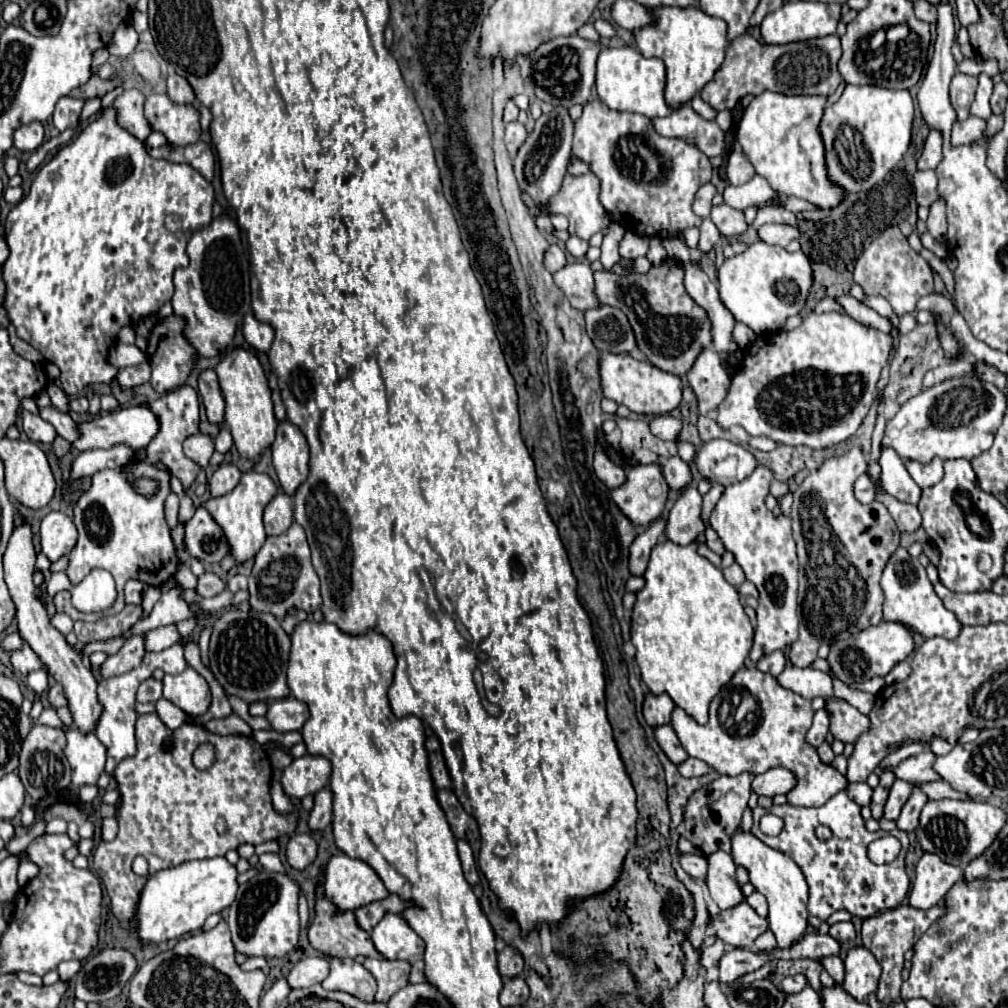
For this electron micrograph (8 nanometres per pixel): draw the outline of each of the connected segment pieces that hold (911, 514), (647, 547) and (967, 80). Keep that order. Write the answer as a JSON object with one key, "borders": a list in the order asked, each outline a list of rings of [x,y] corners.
{"borders":[[[[876,488],[876,500],[880,500],[888,508],[888,512],[892,514],[892,518],[894,518],[900,532],[916,532],[920,528],[922,516],[920,516],[920,512],[914,504],[900,502],[894,496],[884,494],[882,488]]],[[[656,520],[656,522],[650,524],[650,528],[646,532],[636,536],[636,540],[630,546],[630,564],[628,564],[630,574],[634,574],[634,576],[644,574],[648,558],[650,558],[650,552],[658,544],[658,538],[664,532],[664,526],[666,526],[664,520]]],[[[956,72],[956,76],[952,78],[950,98],[952,98],[952,106],[954,106],[956,114],[958,114],[958,120],[966,120],[968,118],[968,110],[970,110],[970,104],[974,100],[976,86],[978,86],[976,76],[968,76],[968,74]]]]}

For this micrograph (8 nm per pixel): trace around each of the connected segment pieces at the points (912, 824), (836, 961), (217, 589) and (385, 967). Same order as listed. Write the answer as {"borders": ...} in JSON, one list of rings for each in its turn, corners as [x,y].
{"borders":[[[[914,788],[912,794],[910,794],[910,798],[906,800],[906,804],[904,804],[898,820],[896,820],[896,826],[898,826],[900,830],[904,830],[904,832],[916,830],[916,826],[918,826],[918,816],[920,816],[920,812],[922,812],[922,808],[924,808],[926,802],[928,802],[926,794],[922,794],[922,790]]],[[[826,956],[820,960],[822,960],[822,966],[828,970],[828,974],[834,978],[834,982],[842,984],[844,982],[844,962],[838,956]]],[[[204,572],[202,576],[198,576],[196,590],[202,598],[212,598],[212,596],[220,594],[224,588],[226,588],[226,584],[214,572]]],[[[366,958],[364,968],[376,978],[378,982],[378,992],[376,992],[376,1000],[378,1002],[388,1002],[400,988],[404,988],[408,984],[408,976],[410,976],[410,964],[408,962],[398,962],[398,960],[372,960]]]]}

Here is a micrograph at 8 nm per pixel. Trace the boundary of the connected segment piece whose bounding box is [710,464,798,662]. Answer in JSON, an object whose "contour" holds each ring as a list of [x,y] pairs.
{"contour":[[[758,464],[756,470],[744,478],[738,484],[730,484],[724,488],[724,494],[720,496],[716,508],[710,514],[710,526],[718,532],[718,536],[722,538],[726,550],[730,550],[736,558],[736,562],[742,566],[746,578],[750,582],[756,584],[756,588],[760,590],[760,604],[756,608],[756,634],[754,634],[754,646],[750,650],[750,660],[756,662],[762,656],[774,652],[774,650],[782,650],[786,646],[790,646],[796,638],[798,638],[798,614],[796,614],[796,592],[798,592],[798,558],[796,558],[796,544],[792,538],[792,530],[790,530],[790,518],[786,516],[778,516],[774,518],[772,512],[766,508],[764,500],[770,492],[770,482],[772,482],[774,474],[770,468]]]}

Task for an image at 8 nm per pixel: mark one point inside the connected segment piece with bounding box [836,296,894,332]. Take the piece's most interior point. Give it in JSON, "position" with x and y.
{"position":[854,309]}

